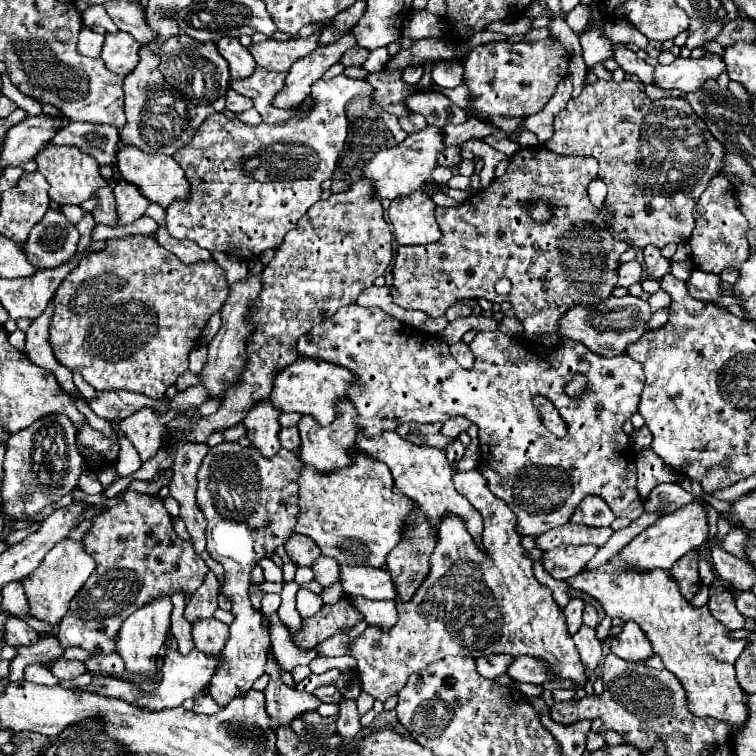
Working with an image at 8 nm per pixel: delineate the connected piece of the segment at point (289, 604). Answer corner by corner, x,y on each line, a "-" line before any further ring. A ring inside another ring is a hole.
284,582
284,590
282,590
282,604
278,608
278,616
280,620
286,624
288,632
292,634
298,634
302,625
302,619
296,610
296,590
300,586
296,582

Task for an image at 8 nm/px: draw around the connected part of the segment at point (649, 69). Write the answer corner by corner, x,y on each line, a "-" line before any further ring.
618,44
614,48
614,60
620,64
620,68
624,68
630,76
638,76
644,84
654,84
654,66
648,66
646,62
640,62
636,52
624,48
622,44

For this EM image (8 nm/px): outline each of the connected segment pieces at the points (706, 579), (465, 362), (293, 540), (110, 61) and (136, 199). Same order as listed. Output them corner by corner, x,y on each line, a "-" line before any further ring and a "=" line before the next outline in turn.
700,558
700,580
702,580
702,584
710,584
710,582
714,582
716,579
716,573
713,569
713,566
706,558
=
456,342
450,346
450,354
454,356
454,360
462,366
462,368
472,368
474,366
474,354
470,352
470,348
464,342
=
302,534
290,536
290,540
286,542
286,552
296,566
310,566
320,556
318,544
312,538
=
126,32
106,34
106,42
102,48
102,60
106,62
108,70
114,74
130,74
138,66
138,50
140,44
=
118,180
114,184
114,196
118,204
118,214
120,214
120,226
138,220
140,216
144,216
146,208
150,206
146,198
142,198
138,186
130,186
130,182

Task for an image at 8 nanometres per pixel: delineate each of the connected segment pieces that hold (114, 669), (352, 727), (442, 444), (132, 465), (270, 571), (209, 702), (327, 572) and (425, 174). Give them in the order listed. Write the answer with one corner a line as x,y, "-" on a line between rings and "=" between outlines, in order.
118,652
114,654
94,654
88,656
88,670
92,674
122,674
124,672
124,662
=
342,698
340,700
340,712
338,712
338,734
344,738
344,740
354,740
362,726
360,726
360,720
358,720
358,714
356,714
356,702
352,698
=
410,422
410,424
398,426
396,434
400,434
404,440
408,440
412,444
418,444
418,446
434,446
434,448
444,450
456,438
446,438
440,432
440,428
442,428
442,424
416,424
416,422
=
120,432
120,456
116,462
116,470
120,476
130,476
134,470
138,470
142,466
142,460
138,456
138,452
134,450
134,446
124,438
124,434
=
269,557
263,558
258,563
263,569
264,577
269,582
283,582
281,568
277,567
=
206,694
194,702
194,712
202,712
202,714
214,714
220,708
222,706
218,702
214,702
214,698
210,698
210,694
=
320,556
318,562
314,562
312,570
314,570
316,580
318,580
324,588
340,582
340,564
334,562
334,558
324,558
324,556
=
428,126
420,132
408,134
406,140
394,148
386,148
380,150
364,168
364,176
374,180
374,188
378,192
378,198
398,198
398,196
406,196
412,194
416,190
422,188
422,184
426,184
430,180
432,170
438,164
438,156
444,152
446,142
442,138
442,130
438,126

